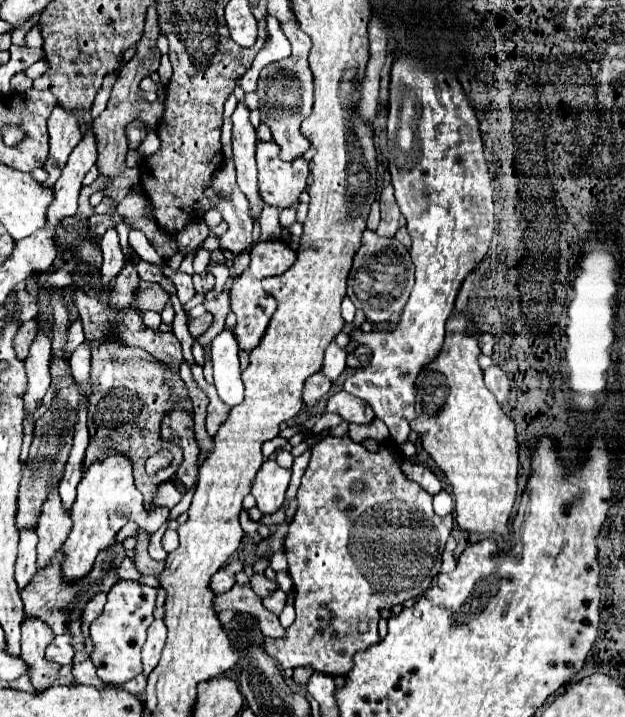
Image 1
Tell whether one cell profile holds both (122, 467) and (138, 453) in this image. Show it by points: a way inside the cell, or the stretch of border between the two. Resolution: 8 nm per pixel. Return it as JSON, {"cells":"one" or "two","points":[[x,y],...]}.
{"cells":"two","points":[[86,466],[93,464],[96,460],[104,459],[110,448],[122,451],[132,461],[135,485],[142,493],[144,501]]}

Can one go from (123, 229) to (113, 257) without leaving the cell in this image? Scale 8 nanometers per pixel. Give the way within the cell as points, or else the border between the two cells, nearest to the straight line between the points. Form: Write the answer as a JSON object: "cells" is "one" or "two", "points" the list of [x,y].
{"cells":"two","points":[[116,227],[116,230],[119,235],[120,246],[124,254],[124,262]]}

